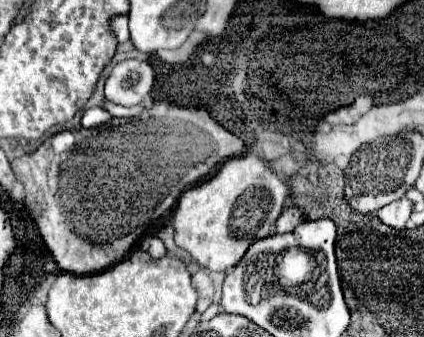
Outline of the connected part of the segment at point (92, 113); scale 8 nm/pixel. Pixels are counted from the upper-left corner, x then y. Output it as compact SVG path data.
M88 108L82 116L82 126L84 128L94 128L94 126L100 126L104 122L108 122L112 116L108 110L104 108Z

